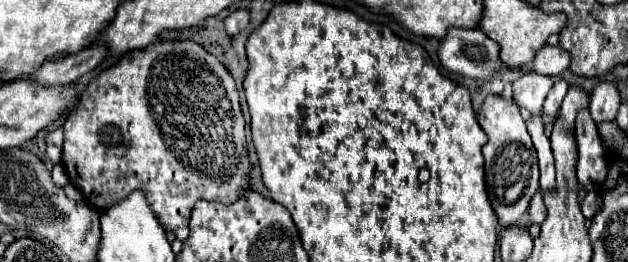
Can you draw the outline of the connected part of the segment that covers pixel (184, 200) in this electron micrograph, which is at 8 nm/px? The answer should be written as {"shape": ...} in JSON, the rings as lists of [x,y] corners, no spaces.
{"shape":[[[161,40],[161,42],[149,44],[145,50],[129,52],[127,56],[121,56],[117,60],[117,72],[115,72],[115,64],[111,64],[109,68],[99,72],[85,86],[85,90],[83,90],[83,94],[79,98],[79,106],[65,118],[63,130],[65,130],[65,140],[63,140],[63,166],[65,166],[65,172],[69,176],[69,182],[87,196],[85,202],[89,206],[93,206],[95,210],[103,212],[103,210],[109,210],[111,206],[119,204],[119,200],[123,202],[131,192],[141,190],[145,194],[145,198],[147,198],[147,204],[151,204],[151,210],[157,216],[159,224],[165,230],[175,232],[175,236],[179,240],[189,236],[189,218],[191,218],[191,210],[193,210],[197,200],[219,200],[219,202],[231,204],[249,186],[249,176],[247,174],[251,170],[251,164],[249,164],[249,158],[247,158],[245,120],[243,120],[243,114],[241,114],[239,92],[235,88],[235,80],[231,78],[229,70],[213,54],[209,54],[203,46],[199,46],[193,40]]]}

